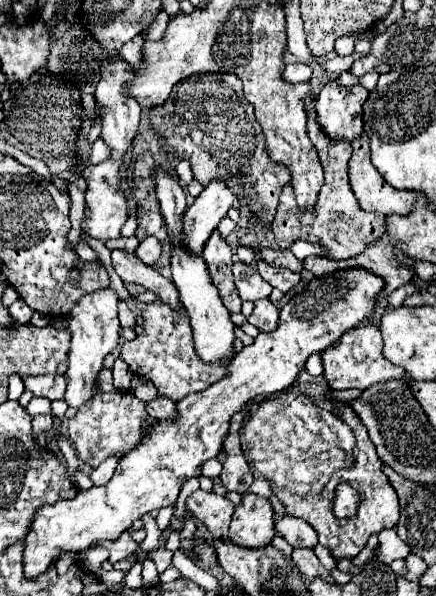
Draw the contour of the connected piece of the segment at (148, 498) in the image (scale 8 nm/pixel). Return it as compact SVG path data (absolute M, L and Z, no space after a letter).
M344 269L332 277L314 277L280 311L278 329L260 333L252 345L232 359L228 375L206 391L190 393L178 401L176 421L158 421L144 441L120 461L120 473L106 485L78 493L72 501L44 505L24 539L24 573L36 577L48 569L62 551L86 551L100 539L116 539L140 515L174 505L180 487L190 477L200 477L204 461L222 451L230 417L256 395L274 395L290 389L312 353L322 353L346 331L362 325L378 307L384 279L366 269Z

